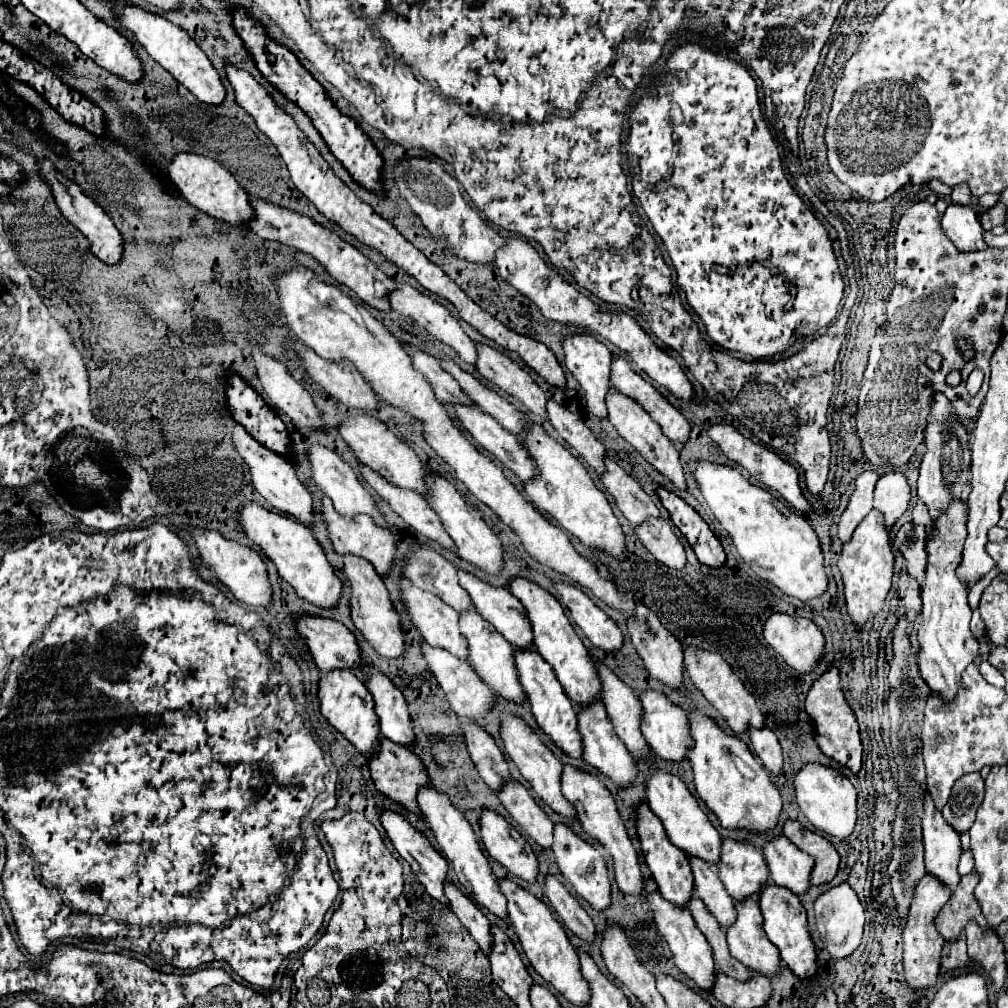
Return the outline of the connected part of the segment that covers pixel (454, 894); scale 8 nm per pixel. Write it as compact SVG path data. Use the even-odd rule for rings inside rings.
M446 880L444 884L444 894L448 898L450 910L458 916L458 920L466 926L466 930L472 934L472 938L478 942L478 946L484 950L484 954L490 952L490 922L484 918L480 906L472 902L468 896L464 896L458 886L452 880Z

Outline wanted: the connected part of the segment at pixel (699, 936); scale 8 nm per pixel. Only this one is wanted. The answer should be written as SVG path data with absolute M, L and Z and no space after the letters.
M658 890L646 892L644 904L650 908L652 920L658 928L658 932L666 938L666 942L668 942L672 954L674 954L674 964L680 968L680 972L690 976L702 990L710 990L714 970L716 970L716 964L714 964L714 958L712 958L712 948L710 948L708 940L704 938L704 934L698 930L688 908L674 908L674 904L670 904L668 900L662 900L662 894Z

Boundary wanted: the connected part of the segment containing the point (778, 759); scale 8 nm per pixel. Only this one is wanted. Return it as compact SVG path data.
M764 726L764 728L748 728L748 736L754 748L754 754L760 758L760 762L764 764L764 768L768 772L780 774L782 772L782 750L778 744L776 734Z

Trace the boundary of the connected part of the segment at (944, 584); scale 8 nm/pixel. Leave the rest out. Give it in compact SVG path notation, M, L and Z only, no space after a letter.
M952 500L950 508L938 518L938 522L934 522L934 530L930 532L932 540L928 542L928 566L926 566L926 586L922 590L922 614L924 614L924 624L918 630L918 664L920 664L920 674L926 680L926 684L930 686L930 690L938 692L938 696L942 696L944 702L954 700L954 696L958 694L958 682L962 682L962 672L966 670L968 664L972 664L976 660L978 652L978 640L972 636L968 624L970 624L970 616L972 610L968 606L968 588L966 584L962 584L956 576L956 566L962 560L962 548L964 548L964 540L966 540L966 506L962 504L962 500Z

